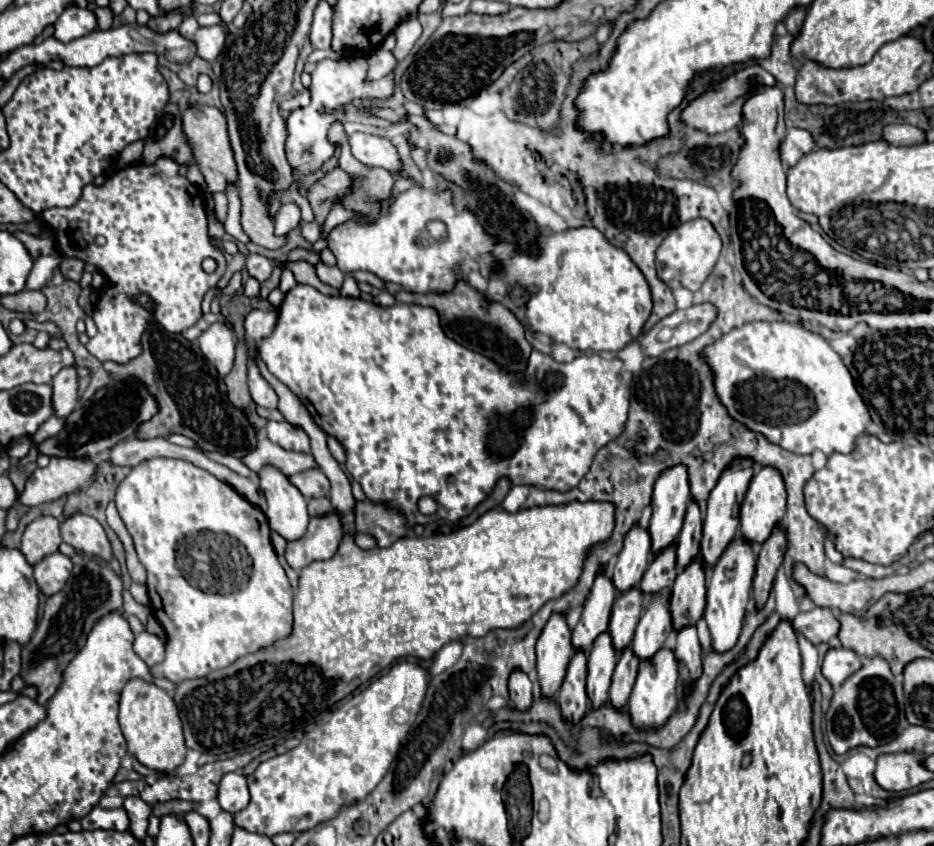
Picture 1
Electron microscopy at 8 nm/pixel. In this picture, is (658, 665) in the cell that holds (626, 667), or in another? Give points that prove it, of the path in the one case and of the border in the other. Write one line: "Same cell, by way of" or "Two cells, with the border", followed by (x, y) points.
Two cells, with the border (626, 709), (626, 705), (630, 700), (630, 695), (635, 685), (640, 660)

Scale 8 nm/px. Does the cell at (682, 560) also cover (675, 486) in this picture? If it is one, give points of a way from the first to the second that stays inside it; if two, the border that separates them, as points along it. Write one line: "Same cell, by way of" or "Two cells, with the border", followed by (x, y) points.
Two cells, with the border (676, 543), (677, 538), (681, 533), (681, 528), (683, 527), (687, 506), (692, 501)

